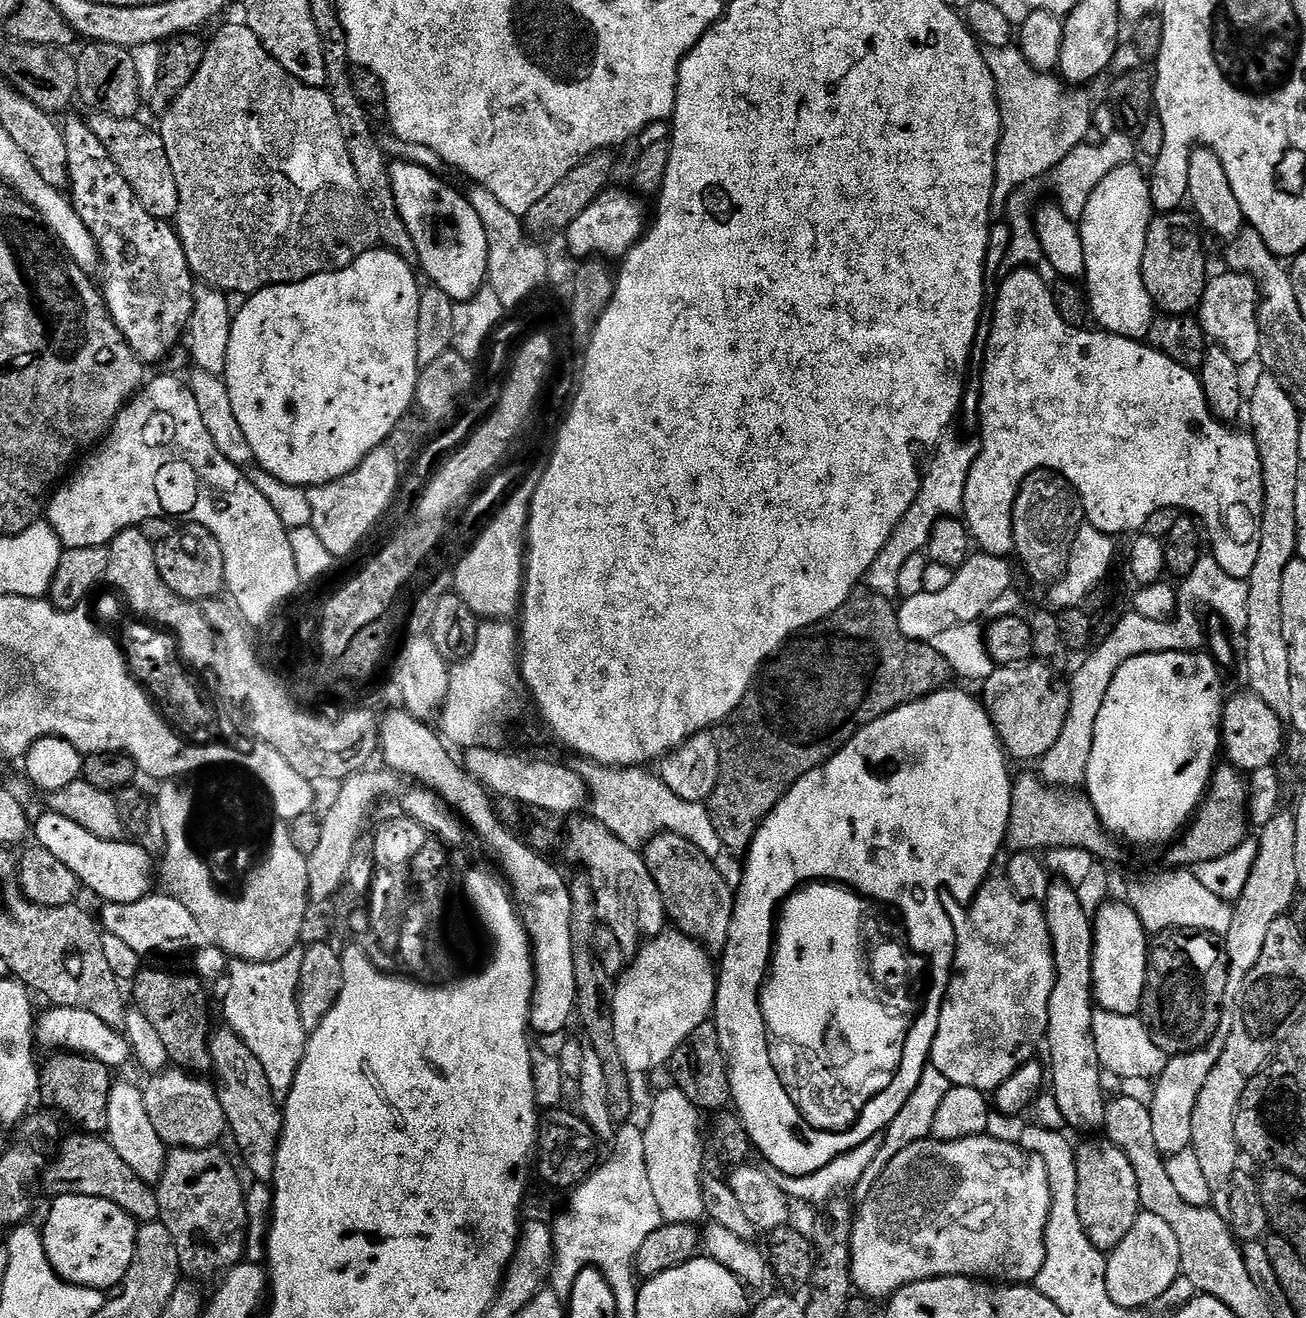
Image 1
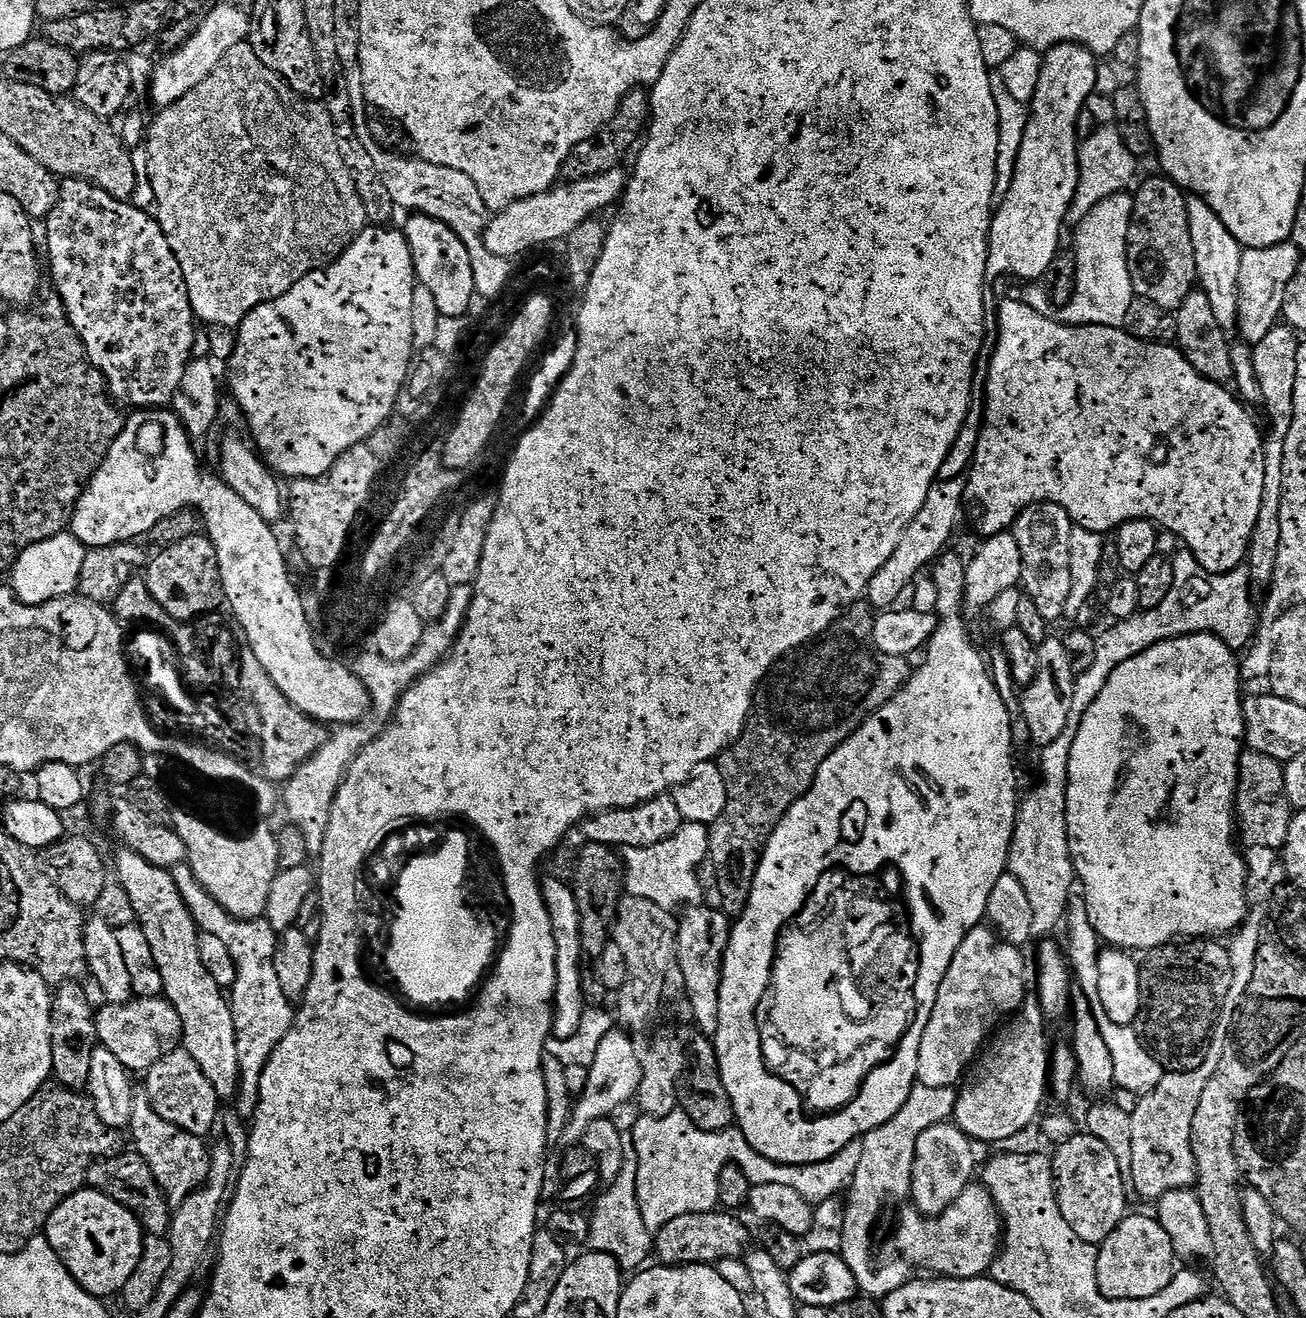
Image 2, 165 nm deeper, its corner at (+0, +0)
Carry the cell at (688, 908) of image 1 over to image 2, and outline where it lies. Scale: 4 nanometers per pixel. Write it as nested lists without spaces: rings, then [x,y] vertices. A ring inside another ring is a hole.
[[[688,906],[679,917],[676,933],[678,934],[678,962],[682,966],[684,995],[693,1025],[700,1027],[703,1035],[715,1037],[718,1030],[718,1002],[722,986],[724,955],[728,949],[728,939],[732,933],[732,924],[719,907]]]

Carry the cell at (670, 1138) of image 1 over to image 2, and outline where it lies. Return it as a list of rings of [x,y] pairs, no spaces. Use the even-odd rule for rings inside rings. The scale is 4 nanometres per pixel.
[[[679,1110],[666,1114],[665,1116],[645,1116],[639,1117],[640,1121],[630,1129],[630,1135],[634,1142],[634,1150],[638,1154],[638,1202],[642,1210],[642,1222],[646,1222],[648,1231],[655,1234],[660,1228],[666,1226],[668,1222],[679,1218],[684,1214],[698,1214],[699,1212],[713,1211],[720,1203],[718,1194],[718,1174],[728,1164],[736,1164],[746,1174],[746,1178],[751,1184],[769,1184],[774,1182],[777,1186],[790,1186],[802,1194],[813,1206],[835,1200],[852,1184],[854,1170],[858,1170],[858,1162],[862,1159],[862,1139],[850,1142],[850,1146],[842,1146],[834,1158],[826,1162],[817,1164],[775,1164],[770,1158],[758,1154],[750,1142],[740,1133],[739,1127],[733,1126],[725,1132],[707,1132],[694,1122],[684,1112]]]

